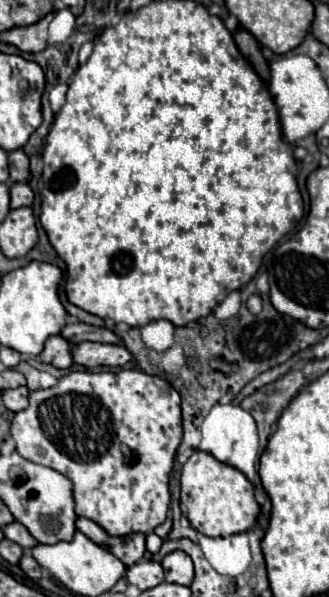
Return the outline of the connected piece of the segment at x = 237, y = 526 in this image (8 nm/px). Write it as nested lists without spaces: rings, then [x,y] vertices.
[[[195,450],[181,470],[181,504],[195,530],[205,536],[231,536],[247,532],[261,508],[255,500],[253,484],[237,468],[215,460],[209,452]]]

